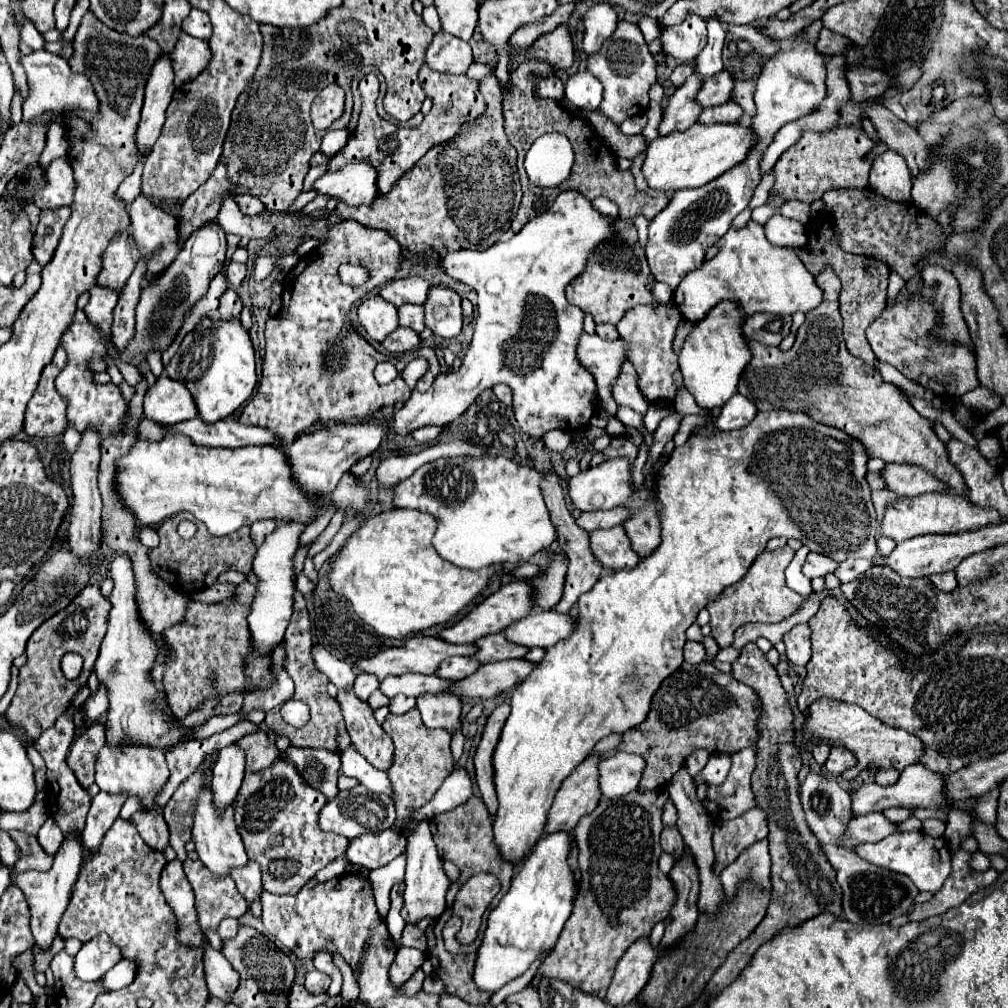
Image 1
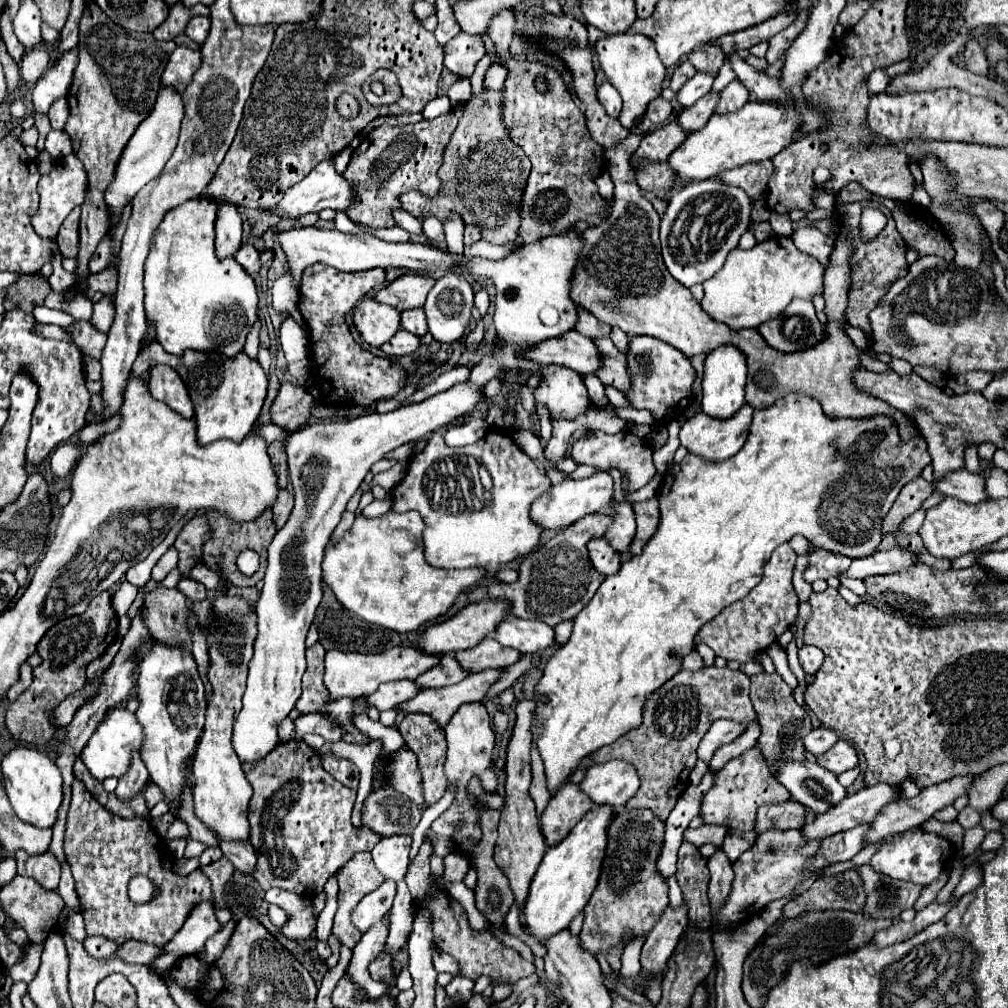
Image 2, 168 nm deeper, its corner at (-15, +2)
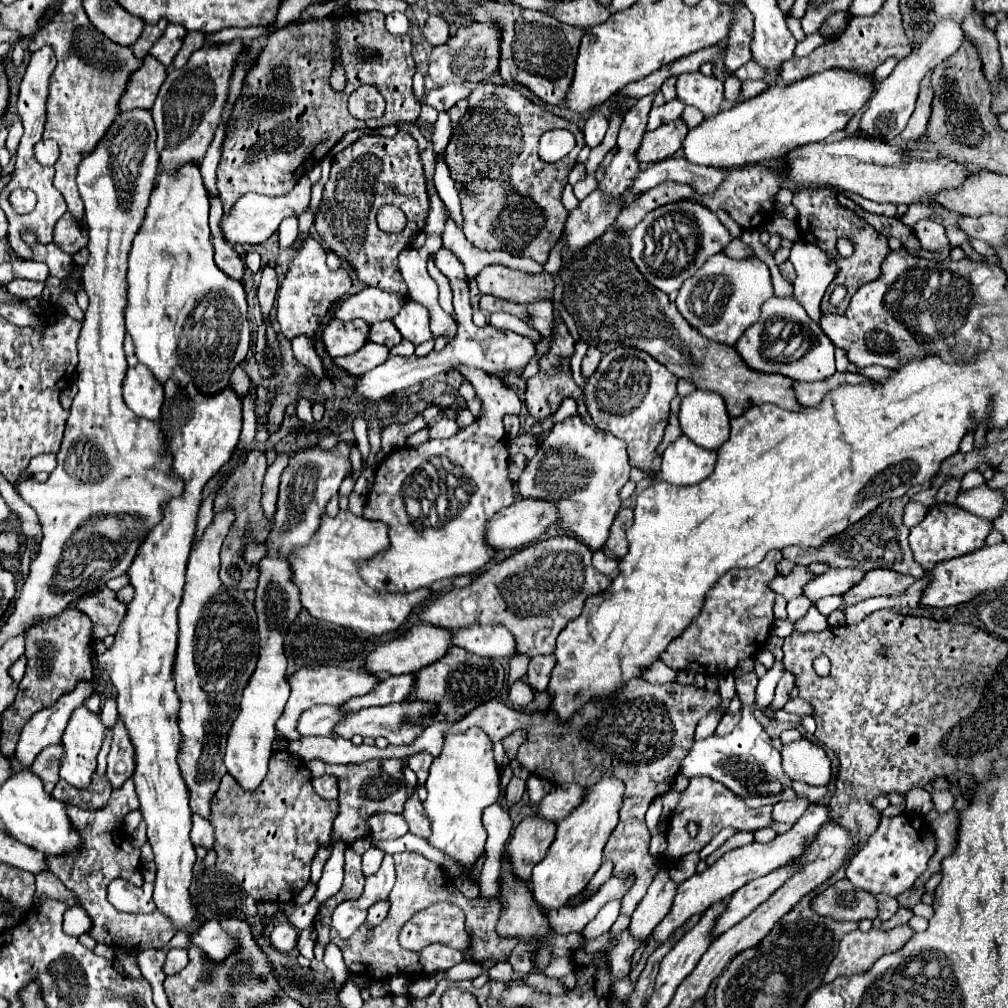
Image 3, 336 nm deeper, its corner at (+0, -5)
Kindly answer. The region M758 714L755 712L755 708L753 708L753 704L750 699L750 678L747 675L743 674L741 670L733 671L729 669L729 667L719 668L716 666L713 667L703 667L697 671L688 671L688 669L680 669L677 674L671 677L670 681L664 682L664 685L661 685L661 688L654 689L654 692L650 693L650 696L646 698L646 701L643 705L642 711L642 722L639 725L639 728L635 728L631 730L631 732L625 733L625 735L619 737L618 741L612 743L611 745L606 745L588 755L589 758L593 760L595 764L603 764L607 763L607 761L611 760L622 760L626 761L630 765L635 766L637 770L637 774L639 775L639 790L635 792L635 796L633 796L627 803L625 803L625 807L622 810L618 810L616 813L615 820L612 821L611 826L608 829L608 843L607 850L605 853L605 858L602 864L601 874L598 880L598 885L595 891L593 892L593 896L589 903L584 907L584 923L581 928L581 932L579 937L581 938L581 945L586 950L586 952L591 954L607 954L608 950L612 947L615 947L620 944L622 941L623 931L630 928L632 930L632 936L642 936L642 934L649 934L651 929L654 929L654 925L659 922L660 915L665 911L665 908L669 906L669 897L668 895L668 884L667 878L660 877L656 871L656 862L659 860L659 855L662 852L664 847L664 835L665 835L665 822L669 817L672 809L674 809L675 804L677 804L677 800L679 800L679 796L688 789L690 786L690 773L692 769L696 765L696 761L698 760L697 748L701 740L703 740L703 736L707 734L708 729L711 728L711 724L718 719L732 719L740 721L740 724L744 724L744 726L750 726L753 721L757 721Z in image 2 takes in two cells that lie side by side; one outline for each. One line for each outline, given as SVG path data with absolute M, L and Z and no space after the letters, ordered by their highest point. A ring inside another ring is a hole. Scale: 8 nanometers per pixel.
M704 666L697 671L682 668L646 698L639 728L588 757L595 764L622 760L635 766L640 780L639 790L625 803L624 809L651 810L661 822L666 822L679 796L690 786L690 773L698 760L697 748L711 724L718 719L730 718L750 726L757 721L757 716L750 699L750 678L741 670L716 666Z
M626 809L618 810L615 820L612 821L611 826L608 829L608 843L605 858L602 864L601 874L598 880L598 885L589 903L584 907L584 923L581 928L579 937L581 938L581 945L586 952L591 954L607 954L608 950L620 944L622 941L623 931L630 928L632 930L632 936L642 936L642 934L649 934L651 929L654 929L654 925L659 922L660 915L665 911L665 908L669 906L668 884L667 878L660 877L656 871L656 862L659 860L659 855L664 847L664 835L665 835L665 822L661 822L659 818L655 817L655 814L651 810L632 810Z

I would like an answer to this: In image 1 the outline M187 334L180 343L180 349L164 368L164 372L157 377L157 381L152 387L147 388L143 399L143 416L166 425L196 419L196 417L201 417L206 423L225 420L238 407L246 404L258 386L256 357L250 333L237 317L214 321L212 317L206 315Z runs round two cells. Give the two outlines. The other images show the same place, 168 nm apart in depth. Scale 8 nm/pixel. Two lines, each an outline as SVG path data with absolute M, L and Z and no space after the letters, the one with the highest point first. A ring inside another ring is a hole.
M206 315L189 331L180 349L164 368L170 379L181 381L196 400L197 411L206 423L217 423L246 404L258 386L256 357L248 329L240 319L212 319Z
M163 372L155 384L147 388L143 399L143 416L169 425L196 419L199 411L187 387Z

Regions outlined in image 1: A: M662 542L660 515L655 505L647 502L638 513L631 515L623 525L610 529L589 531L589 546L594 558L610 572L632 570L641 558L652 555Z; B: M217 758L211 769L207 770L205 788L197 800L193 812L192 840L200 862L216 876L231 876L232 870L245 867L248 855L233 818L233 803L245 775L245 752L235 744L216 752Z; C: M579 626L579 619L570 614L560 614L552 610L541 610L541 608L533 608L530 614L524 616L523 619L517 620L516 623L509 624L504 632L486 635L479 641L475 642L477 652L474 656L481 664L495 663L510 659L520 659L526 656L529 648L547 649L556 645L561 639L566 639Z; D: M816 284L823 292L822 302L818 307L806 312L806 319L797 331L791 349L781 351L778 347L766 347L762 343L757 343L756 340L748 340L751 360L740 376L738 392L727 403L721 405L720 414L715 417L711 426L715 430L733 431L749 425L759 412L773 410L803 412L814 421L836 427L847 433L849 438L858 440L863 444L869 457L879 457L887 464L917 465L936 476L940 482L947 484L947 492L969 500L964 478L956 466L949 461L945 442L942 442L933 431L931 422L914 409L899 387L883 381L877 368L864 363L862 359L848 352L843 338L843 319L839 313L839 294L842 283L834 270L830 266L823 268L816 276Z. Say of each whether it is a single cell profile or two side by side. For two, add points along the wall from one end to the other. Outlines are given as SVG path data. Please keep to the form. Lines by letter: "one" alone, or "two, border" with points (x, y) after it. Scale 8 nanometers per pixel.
A: two, border (623, 525), (632, 549), (640, 558)
B: two, border (210, 769), (208, 786), (212, 796), (212, 805), (219, 812), (227, 806), (232, 806)
C: two, border (503, 632), (503, 635), (509, 641), (528, 648)
D: two, border (738, 392), (749, 398), (759, 411)

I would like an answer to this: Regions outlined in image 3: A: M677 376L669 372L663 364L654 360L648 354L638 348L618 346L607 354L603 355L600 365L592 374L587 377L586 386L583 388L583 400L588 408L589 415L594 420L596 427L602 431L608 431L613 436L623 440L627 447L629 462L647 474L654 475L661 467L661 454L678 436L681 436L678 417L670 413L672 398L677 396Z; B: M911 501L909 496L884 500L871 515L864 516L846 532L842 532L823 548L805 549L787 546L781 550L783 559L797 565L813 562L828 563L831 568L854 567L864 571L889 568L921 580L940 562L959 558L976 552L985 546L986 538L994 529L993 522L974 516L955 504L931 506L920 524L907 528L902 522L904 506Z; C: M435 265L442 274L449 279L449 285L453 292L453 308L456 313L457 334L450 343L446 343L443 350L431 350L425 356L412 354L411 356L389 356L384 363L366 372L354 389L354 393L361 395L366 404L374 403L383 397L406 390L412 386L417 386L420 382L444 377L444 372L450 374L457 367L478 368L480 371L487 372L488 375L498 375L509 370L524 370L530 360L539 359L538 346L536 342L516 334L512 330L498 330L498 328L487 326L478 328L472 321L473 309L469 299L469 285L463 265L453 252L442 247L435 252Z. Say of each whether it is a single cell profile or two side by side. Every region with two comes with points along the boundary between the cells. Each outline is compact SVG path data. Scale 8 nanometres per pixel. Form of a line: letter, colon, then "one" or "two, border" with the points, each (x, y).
A: two, border (670, 413), (663, 429), (662, 437), (655, 448), (660, 455)
B: two, border (909, 528), (909, 547), (915, 561), (927, 573)
C: one

